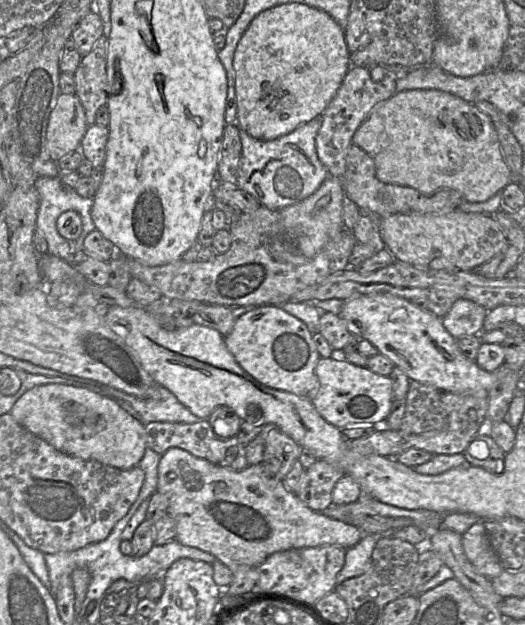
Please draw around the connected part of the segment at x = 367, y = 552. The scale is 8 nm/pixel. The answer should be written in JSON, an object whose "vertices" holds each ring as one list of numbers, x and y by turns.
{"vertices":[[392,528,387,531,380,532,380,533,374,533,374,534,364,533,361,540,356,545,350,548,347,548,346,553,345,553,344,565,336,577,336,585,343,582,346,579,357,577,365,573,371,565,371,556,372,556,372,552,373,552,376,542,381,537,400,539,398,537,394,537,395,531,396,529]]}

